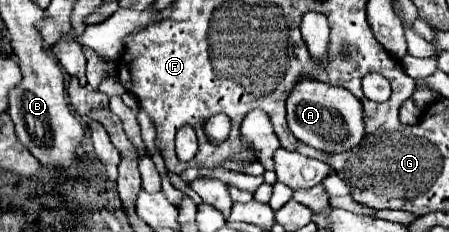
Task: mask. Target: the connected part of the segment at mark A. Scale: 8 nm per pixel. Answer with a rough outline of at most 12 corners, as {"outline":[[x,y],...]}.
{"outline":[[304,78],[288,96],[288,128],[326,154],[366,136],[362,102]]}

